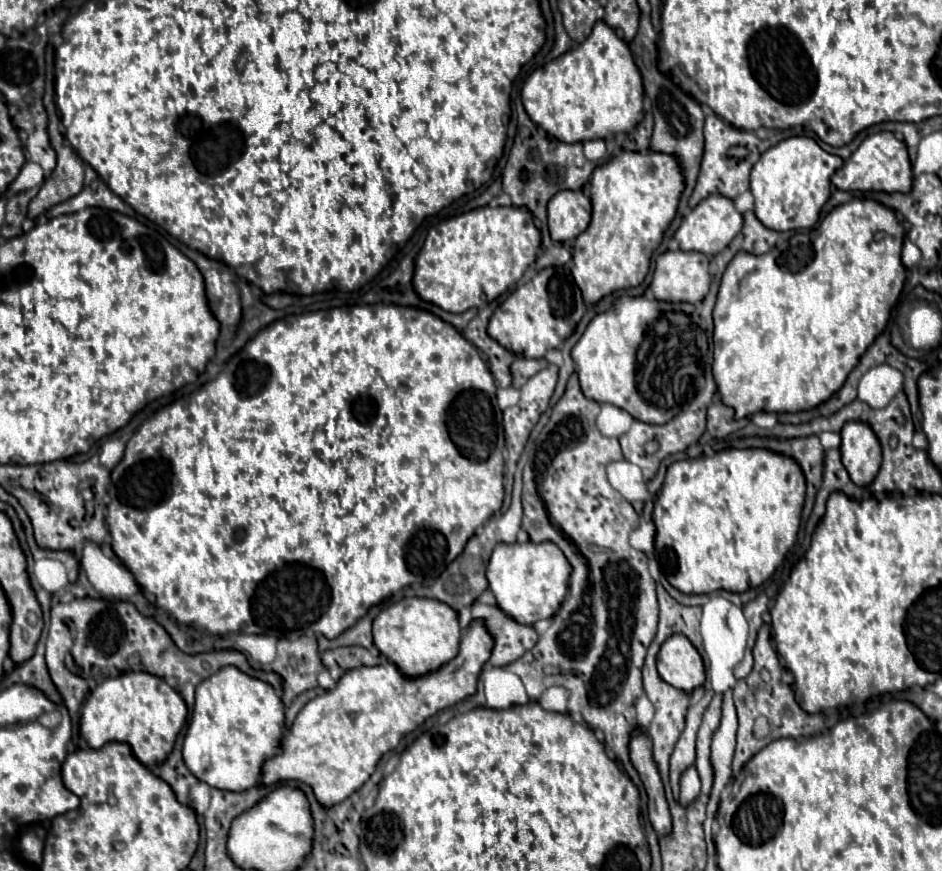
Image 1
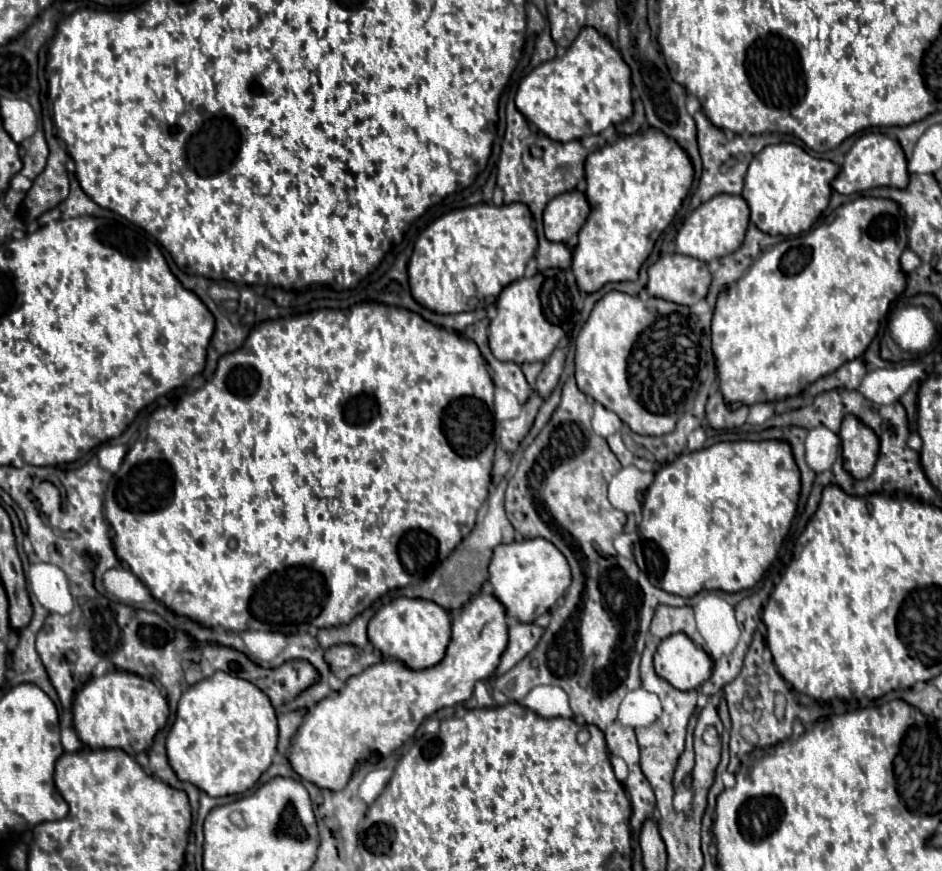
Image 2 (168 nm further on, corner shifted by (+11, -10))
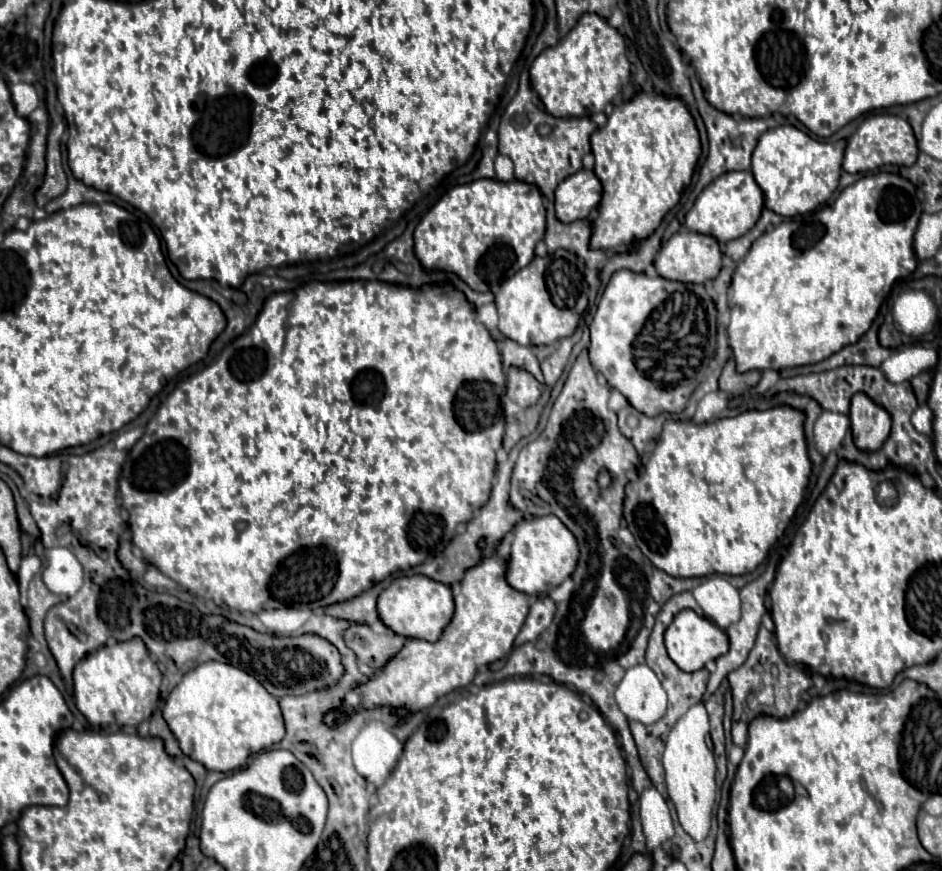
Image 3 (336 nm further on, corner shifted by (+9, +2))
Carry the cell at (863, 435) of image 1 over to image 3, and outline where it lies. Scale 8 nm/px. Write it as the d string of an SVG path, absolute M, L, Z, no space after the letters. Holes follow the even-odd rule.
M856 393L850 405L854 443L862 451L878 451L890 435L890 413L878 407L866 393Z

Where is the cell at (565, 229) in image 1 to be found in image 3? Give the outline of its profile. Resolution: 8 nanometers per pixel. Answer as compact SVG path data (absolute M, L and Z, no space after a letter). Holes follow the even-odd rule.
M580 169L578 173L566 177L556 189L556 217L562 223L572 223L586 219L602 199L600 179L588 171Z

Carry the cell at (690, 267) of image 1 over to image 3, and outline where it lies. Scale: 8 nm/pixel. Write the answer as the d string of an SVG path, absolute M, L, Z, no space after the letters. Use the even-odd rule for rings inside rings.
M681 227L662 245L654 265L656 265L658 275L664 279L684 281L684 283L706 283L706 281L714 279L722 267L722 251L720 251L718 241L712 235L694 233L694 231Z

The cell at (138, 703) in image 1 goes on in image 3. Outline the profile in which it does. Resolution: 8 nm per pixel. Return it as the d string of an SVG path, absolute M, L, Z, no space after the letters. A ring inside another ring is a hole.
M128 639L110 647L100 647L74 667L76 707L92 725L138 727L152 715L158 703L160 683L162 673L150 659L142 639Z

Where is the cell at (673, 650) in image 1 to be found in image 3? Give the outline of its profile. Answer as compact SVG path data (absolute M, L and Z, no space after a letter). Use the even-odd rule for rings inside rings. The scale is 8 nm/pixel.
M684 609L674 617L674 621L670 623L670 627L668 627L666 635L664 635L664 641L666 641L666 649L668 649L670 659L682 671L688 671L688 673L702 669L710 659L718 659L730 647L730 641L726 639L726 631L720 629L710 619L696 615L692 609Z

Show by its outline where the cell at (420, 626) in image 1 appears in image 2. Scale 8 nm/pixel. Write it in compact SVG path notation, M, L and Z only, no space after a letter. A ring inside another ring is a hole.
M398 597L370 619L368 639L382 655L400 659L400 663L408 663L408 667L416 667L416 671L420 671L420 667L434 667L444 659L448 647L450 615L432 601Z

